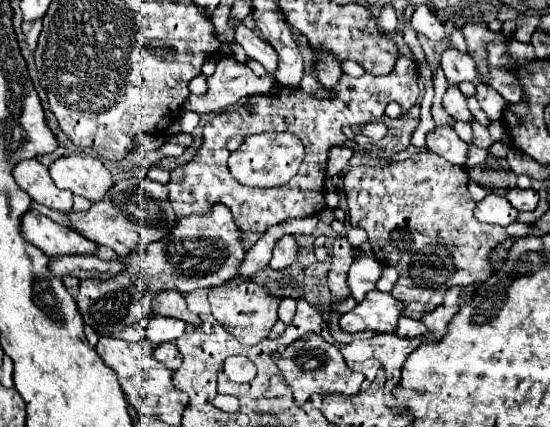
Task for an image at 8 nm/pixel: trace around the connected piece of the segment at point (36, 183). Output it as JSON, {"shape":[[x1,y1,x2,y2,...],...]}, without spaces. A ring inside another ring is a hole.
{"shape":[[24,159,12,169,16,183,36,201,50,209,68,213,72,211,72,193,54,185,48,169,38,159]]}

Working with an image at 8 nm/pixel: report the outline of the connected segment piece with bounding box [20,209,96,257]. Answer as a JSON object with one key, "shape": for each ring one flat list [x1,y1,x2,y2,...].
{"shape":[[30,209,22,217,20,227,22,227,20,229,22,237,28,243,36,245,40,251,44,251,48,257,96,251,96,245,90,239,82,237,80,233,76,233,70,227,64,227,64,225,52,221,50,217,44,217,36,209]]}

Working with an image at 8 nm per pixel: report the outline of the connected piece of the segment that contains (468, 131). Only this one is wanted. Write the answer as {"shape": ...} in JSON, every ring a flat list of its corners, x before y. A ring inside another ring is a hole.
{"shape":[[456,121,453,128,456,131,457,135,460,137,460,139,465,141,466,143,472,143,474,135,472,135,472,127,470,123]]}

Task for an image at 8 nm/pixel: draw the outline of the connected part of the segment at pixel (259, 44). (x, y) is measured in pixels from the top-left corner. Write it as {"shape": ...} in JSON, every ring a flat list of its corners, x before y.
{"shape":[[236,21,234,23,234,29,236,29,236,41,244,47,246,55,256,59,266,71,274,73,276,71,276,65,278,65,278,53,274,53,272,45,258,39,246,25,244,21]]}

